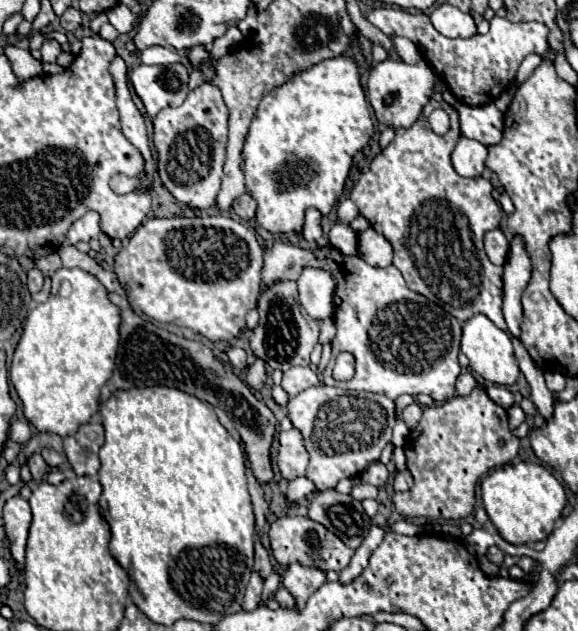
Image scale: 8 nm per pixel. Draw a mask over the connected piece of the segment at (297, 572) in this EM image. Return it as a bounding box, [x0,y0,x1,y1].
[282,564,326,610]

